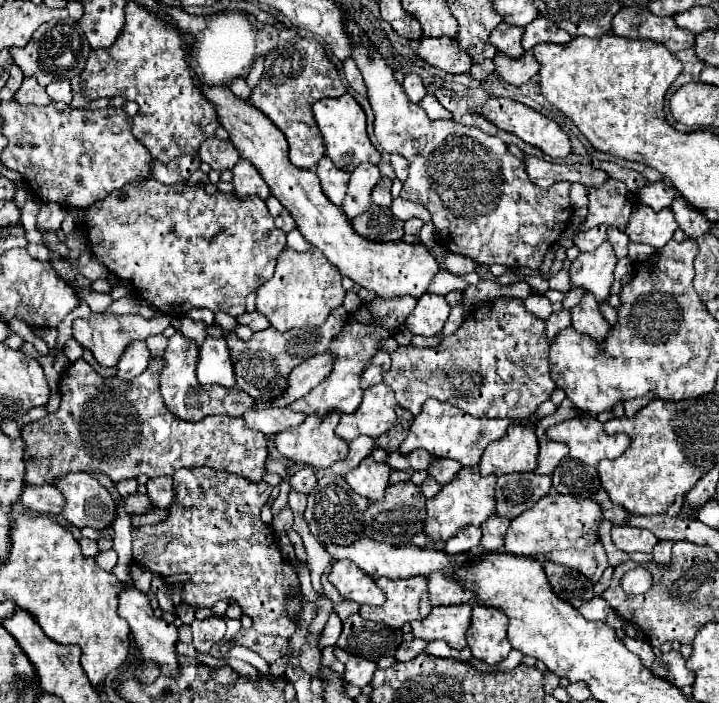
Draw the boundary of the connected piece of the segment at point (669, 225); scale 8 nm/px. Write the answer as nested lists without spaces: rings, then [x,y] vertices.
[[[638,205],[632,211],[624,233],[630,237],[630,241],[648,243],[660,249],[672,239],[672,233],[676,229],[678,229],[678,223],[674,221],[674,213],[670,207],[662,211],[654,211],[646,205]]]

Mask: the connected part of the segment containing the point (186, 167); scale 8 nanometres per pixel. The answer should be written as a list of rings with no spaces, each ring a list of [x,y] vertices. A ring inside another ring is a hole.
[[[182,155],[178,159],[172,159],[170,163],[158,163],[156,159],[152,159],[150,167],[154,171],[154,179],[158,179],[164,185],[174,185],[198,171],[200,159],[198,155]]]

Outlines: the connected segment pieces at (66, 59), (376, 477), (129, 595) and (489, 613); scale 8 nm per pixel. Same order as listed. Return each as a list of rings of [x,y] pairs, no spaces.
[[[72,17],[68,19],[52,19],[50,23],[44,23],[38,27],[38,31],[32,35],[30,43],[22,49],[12,47],[10,55],[14,63],[22,69],[24,77],[36,77],[40,85],[48,85],[54,81],[74,81],[80,79],[80,73],[84,69],[84,63],[90,55],[90,43],[86,41],[84,31],[80,29],[78,21]]]
[[[364,457],[362,463],[346,475],[346,483],[368,501],[380,501],[388,487],[390,471],[392,469],[388,463],[378,463],[372,457]]]
[[[124,587],[124,591],[120,593],[120,607],[118,607],[118,615],[124,617],[130,625],[130,631],[134,635],[134,647],[140,653],[142,661],[150,661],[156,663],[160,667],[160,673],[166,677],[174,677],[180,671],[180,663],[178,663],[178,655],[176,655],[176,639],[178,639],[178,631],[172,623],[166,623],[164,619],[154,617],[152,607],[148,597],[142,591],[130,591]]]
[[[474,603],[466,637],[472,655],[492,665],[502,661],[512,649],[506,639],[506,629],[508,629],[508,619],[504,611]]]

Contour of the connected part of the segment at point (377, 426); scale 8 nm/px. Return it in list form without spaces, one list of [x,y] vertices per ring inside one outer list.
[[[386,383],[372,385],[364,391],[360,407],[352,415],[342,415],[336,435],[346,443],[356,437],[380,437],[396,425],[396,399]]]

